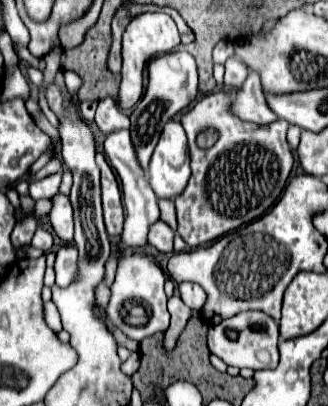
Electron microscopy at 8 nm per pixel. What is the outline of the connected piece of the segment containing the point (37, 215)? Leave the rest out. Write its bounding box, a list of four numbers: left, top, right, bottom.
[32,199,52,221]

